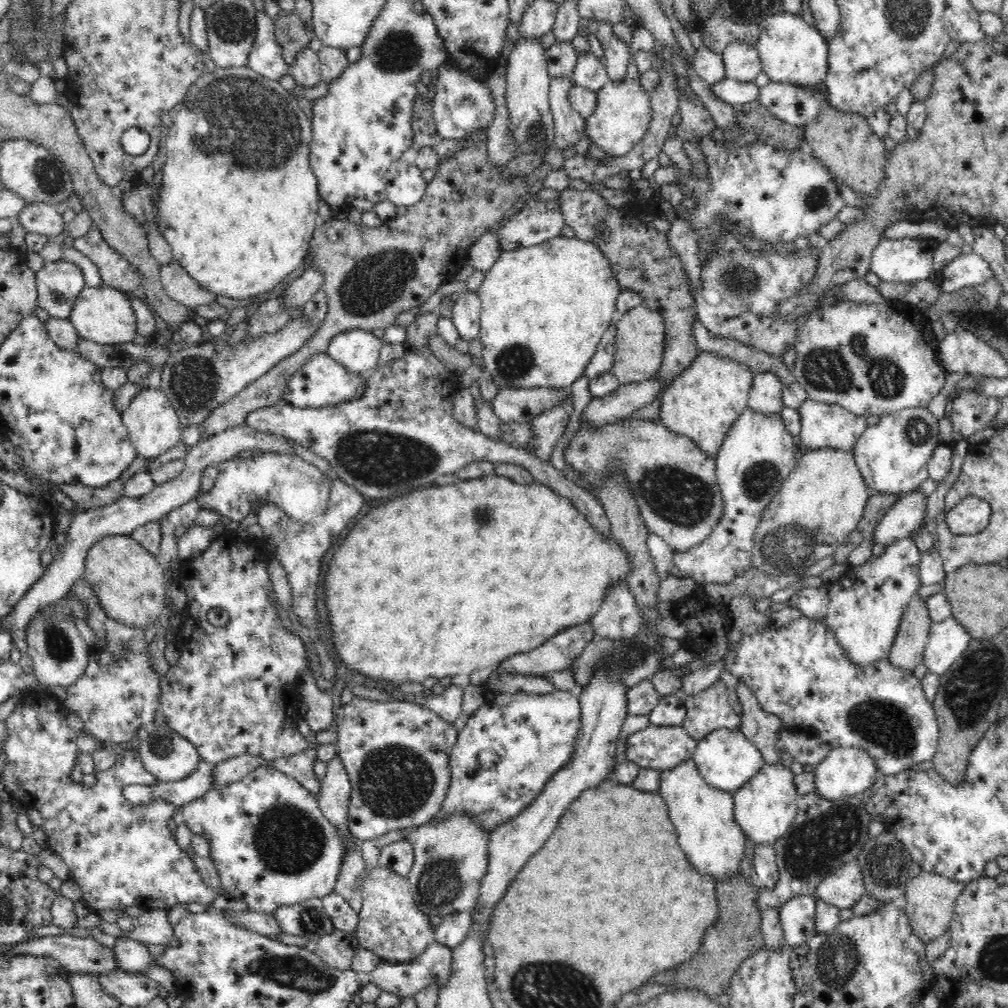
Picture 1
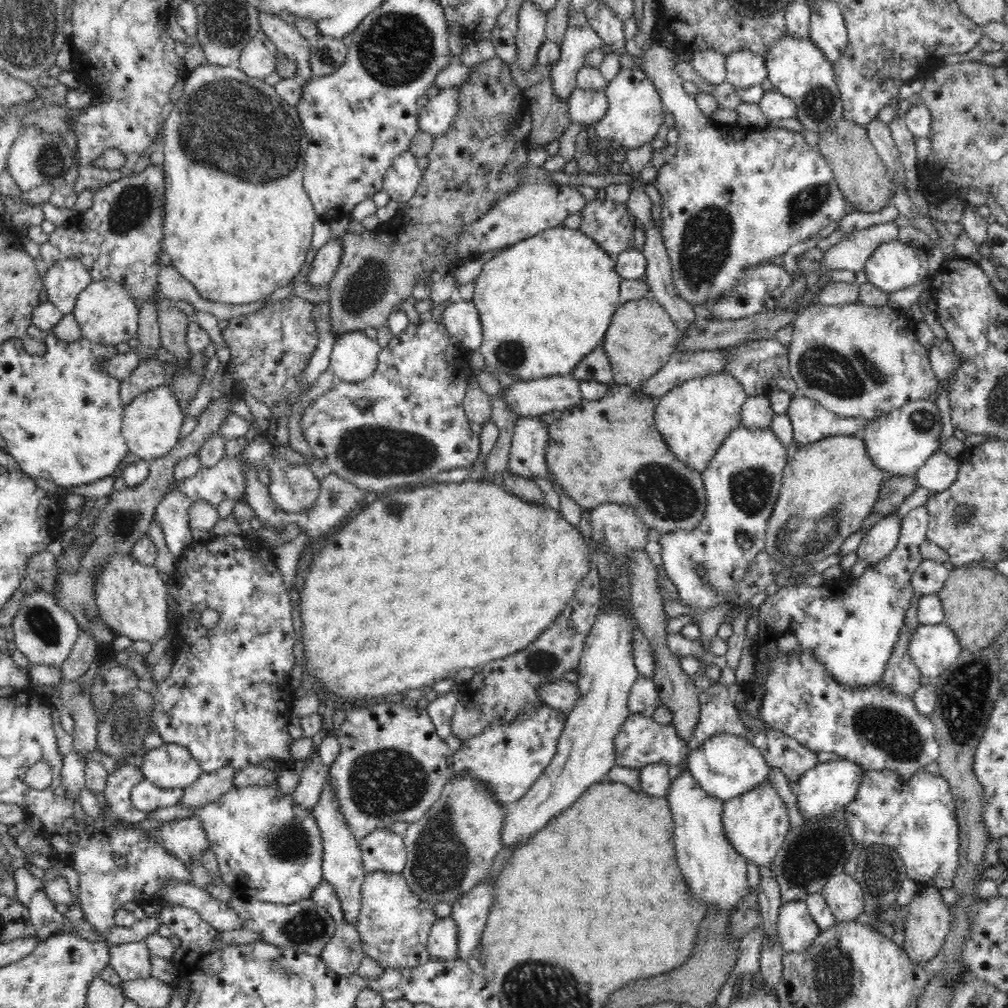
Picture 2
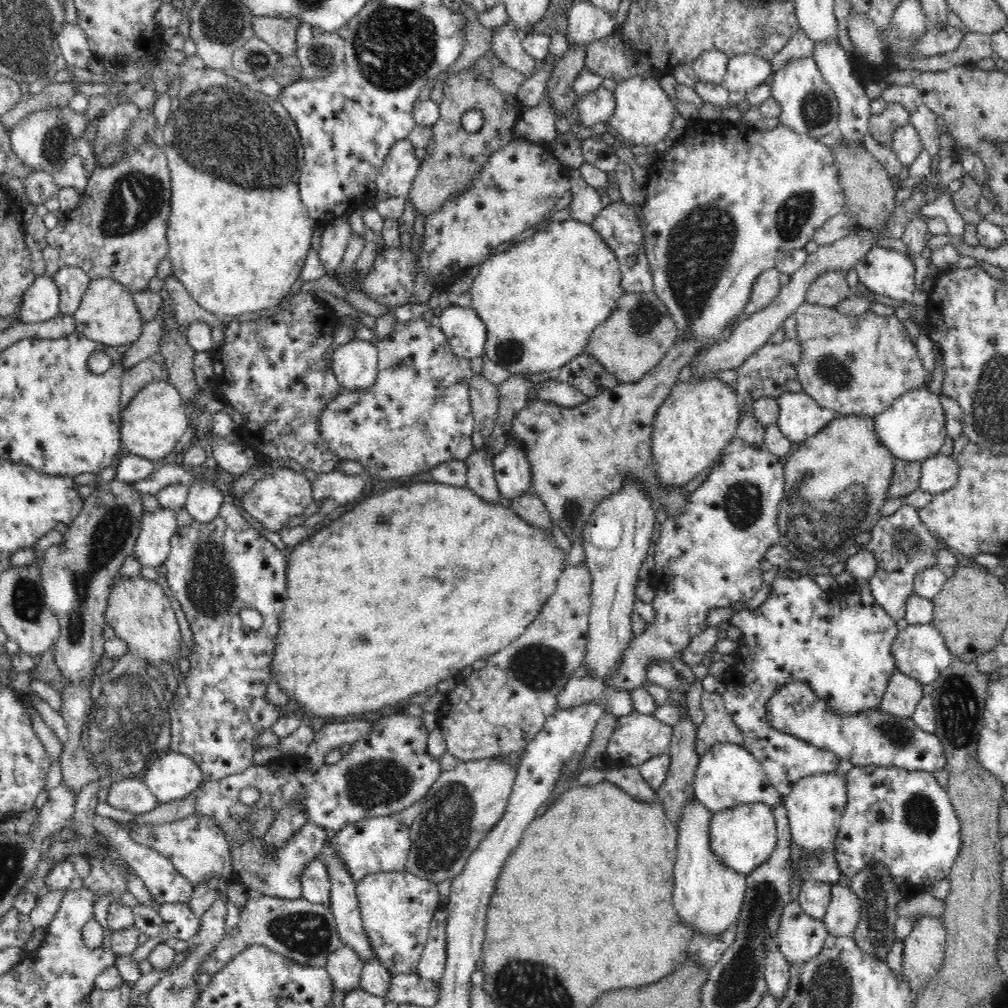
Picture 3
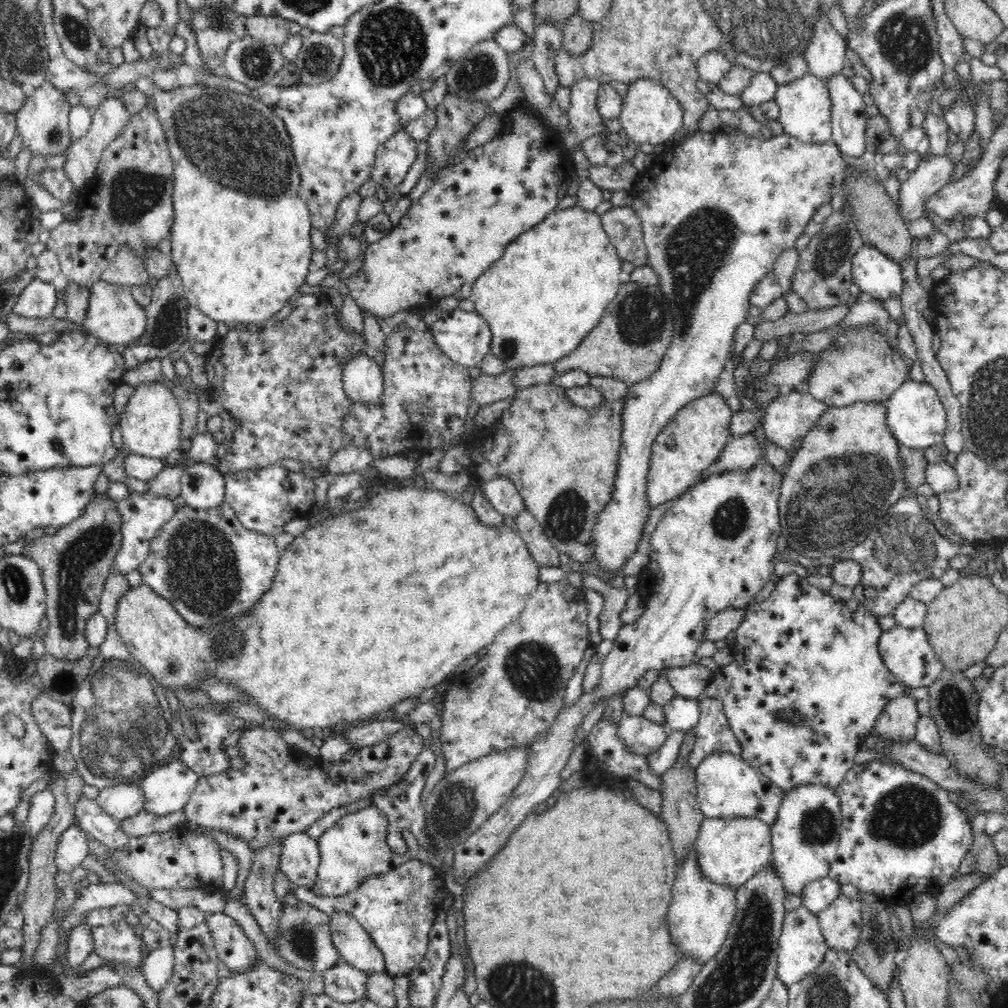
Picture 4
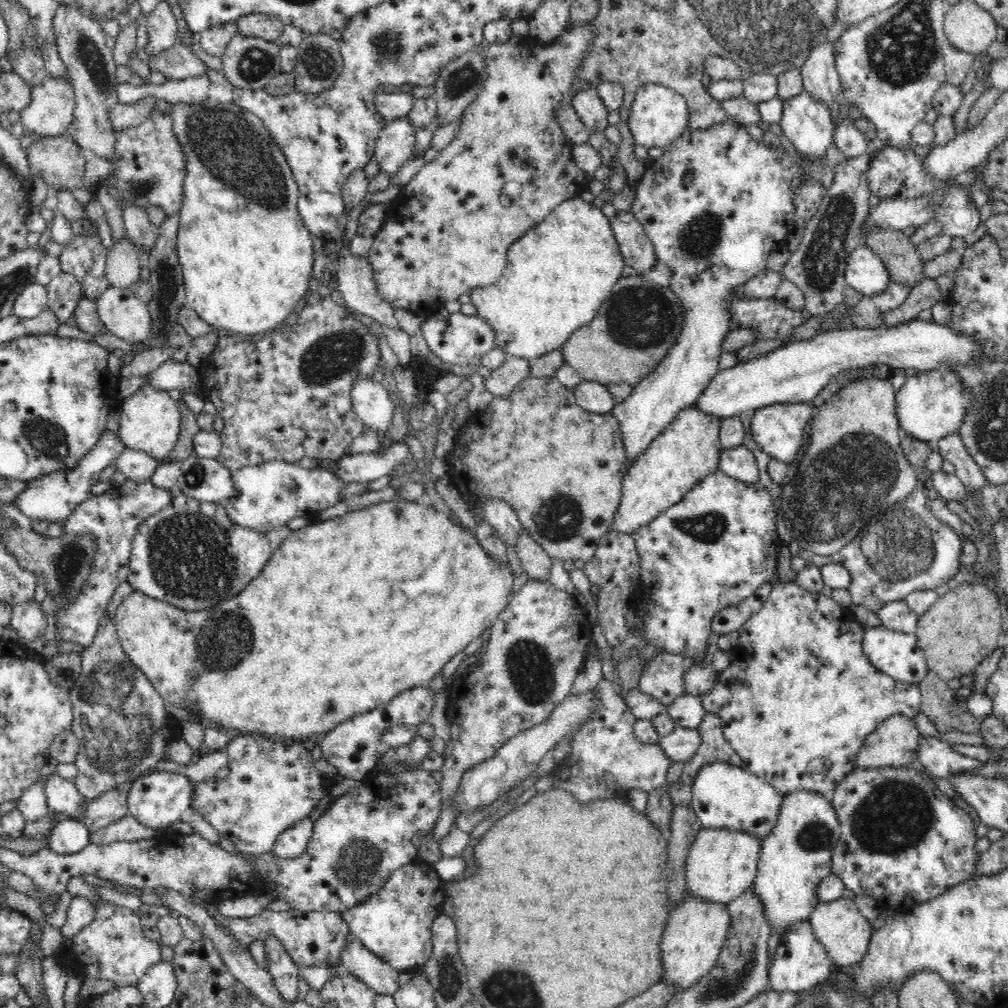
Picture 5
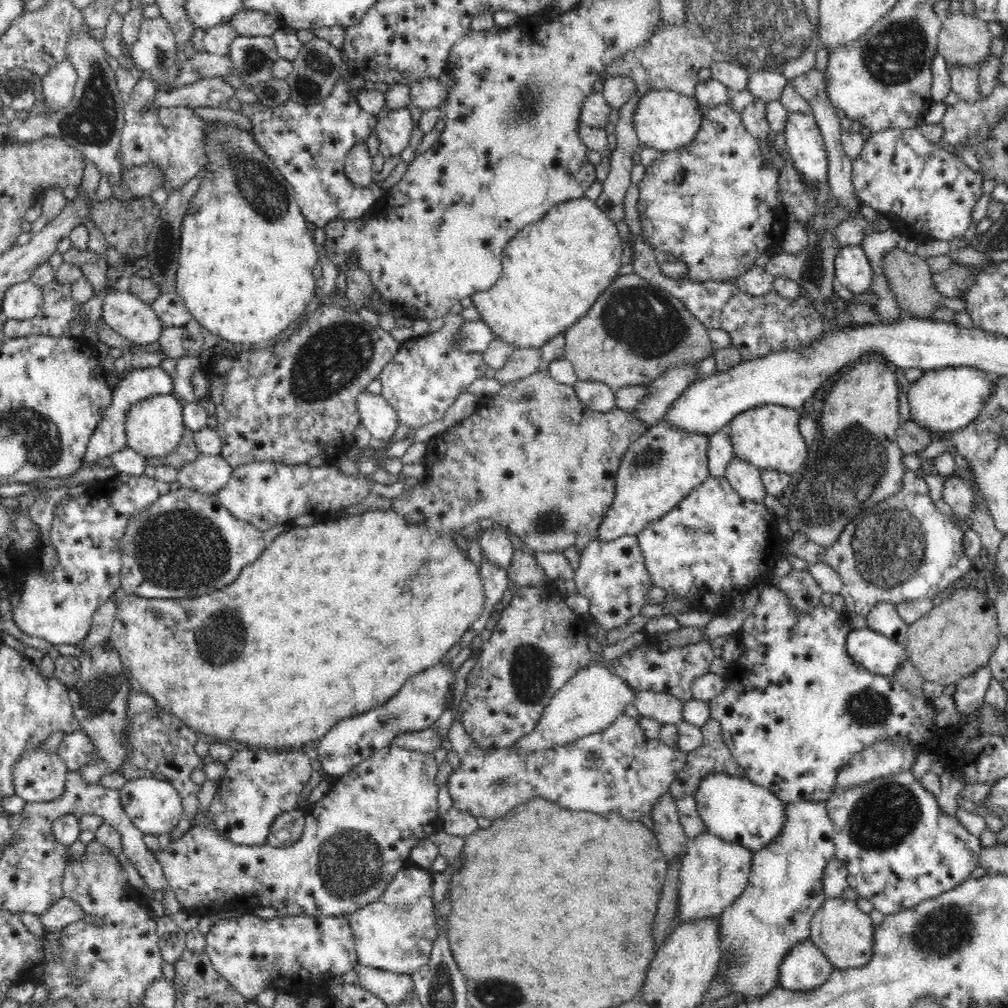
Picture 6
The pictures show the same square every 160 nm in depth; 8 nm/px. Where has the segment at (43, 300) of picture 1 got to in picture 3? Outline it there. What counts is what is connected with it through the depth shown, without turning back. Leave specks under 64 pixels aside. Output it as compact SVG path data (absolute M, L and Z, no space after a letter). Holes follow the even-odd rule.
M60 263L53 279L60 291L60 313L73 316L80 307L91 278L78 266L71 267Z

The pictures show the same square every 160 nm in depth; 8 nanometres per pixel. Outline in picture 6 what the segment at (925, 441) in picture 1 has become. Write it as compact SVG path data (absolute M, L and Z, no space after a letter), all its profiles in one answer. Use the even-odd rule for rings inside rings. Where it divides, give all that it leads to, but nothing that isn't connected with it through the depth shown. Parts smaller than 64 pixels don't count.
M947 366L926 371L907 391L910 416L934 436L943 432L954 433L980 416L996 384L994 374L969 366Z

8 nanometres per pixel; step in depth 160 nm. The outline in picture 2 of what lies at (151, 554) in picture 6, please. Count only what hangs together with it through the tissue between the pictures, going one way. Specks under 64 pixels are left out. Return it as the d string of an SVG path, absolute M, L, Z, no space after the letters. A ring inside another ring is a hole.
M226 534L226 536L212 536L203 538L200 541L190 543L175 562L176 572L174 578L178 581L179 595L177 602L181 618L185 624L183 638L184 649L180 649L173 659L173 667L164 681L156 685L150 684L148 690L153 694L155 705L151 714L151 722L155 725L157 734L163 738L166 744L177 744L188 749L191 755L199 762L204 773L216 772L218 768L227 766L228 768L242 769L246 766L258 765L266 758L276 759L282 763L291 763L288 745L293 740L288 734L288 722L292 716L293 690L290 685L290 670L294 666L294 644L296 644L296 630L294 630L294 616L292 616L292 602L290 593L284 583L284 578L280 574L275 556L268 552L264 546L260 546L256 538L251 539L246 536L236 534ZM206 608L214 608L219 614L219 618L214 628L206 628L200 623L202 612Z

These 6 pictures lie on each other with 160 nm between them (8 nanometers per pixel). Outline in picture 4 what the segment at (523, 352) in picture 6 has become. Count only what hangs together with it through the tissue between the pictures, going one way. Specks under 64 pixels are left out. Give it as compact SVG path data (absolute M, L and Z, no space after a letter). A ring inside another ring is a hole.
M507 367L502 374L496 376L481 373L477 379L473 380L472 399L482 407L510 398L516 392L514 387L514 372L516 371L517 369Z

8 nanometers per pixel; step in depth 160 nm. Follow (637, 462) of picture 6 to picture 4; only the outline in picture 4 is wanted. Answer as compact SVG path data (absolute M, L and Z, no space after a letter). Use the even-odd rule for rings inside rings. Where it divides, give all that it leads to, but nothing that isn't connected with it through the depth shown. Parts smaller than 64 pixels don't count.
M708 392L690 402L658 433L652 446L647 472L647 499L650 509L675 500L691 489L711 464L714 464L732 438L730 423L734 412L717 392Z

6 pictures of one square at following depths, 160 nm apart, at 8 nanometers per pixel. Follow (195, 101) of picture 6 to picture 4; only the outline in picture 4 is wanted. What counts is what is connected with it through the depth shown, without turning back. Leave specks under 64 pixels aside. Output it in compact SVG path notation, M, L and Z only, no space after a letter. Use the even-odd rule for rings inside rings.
M120 97L105 99L96 110L93 110L91 127L88 129L86 136L78 138L76 142L68 147L63 171L69 175L73 188L80 190L84 184L91 181L96 173L102 152L122 132L122 128L130 122L130 112L127 112L121 99Z

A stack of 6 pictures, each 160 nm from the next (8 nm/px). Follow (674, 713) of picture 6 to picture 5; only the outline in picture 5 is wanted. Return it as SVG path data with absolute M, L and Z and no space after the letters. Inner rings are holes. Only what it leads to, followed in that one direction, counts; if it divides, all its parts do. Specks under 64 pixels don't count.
M602 678L594 689L600 702L594 708L590 720L582 724L571 740L570 753L554 768L553 789L569 792L574 800L586 804L600 798L627 800L631 790L650 793L666 786L668 768L672 759L664 753L660 743L642 743L636 733L634 724L638 719L656 718L667 712L667 706L660 703L650 694L644 694L639 687L630 690L624 701L616 700L612 693L612 684Z

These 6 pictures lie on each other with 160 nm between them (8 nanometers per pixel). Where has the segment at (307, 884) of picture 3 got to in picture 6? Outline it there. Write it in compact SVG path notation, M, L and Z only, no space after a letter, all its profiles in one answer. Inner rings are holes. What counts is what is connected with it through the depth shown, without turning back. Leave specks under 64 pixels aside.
M294 809L276 815L274 822L270 825L267 842L275 847L286 847L300 838L304 825L304 810Z

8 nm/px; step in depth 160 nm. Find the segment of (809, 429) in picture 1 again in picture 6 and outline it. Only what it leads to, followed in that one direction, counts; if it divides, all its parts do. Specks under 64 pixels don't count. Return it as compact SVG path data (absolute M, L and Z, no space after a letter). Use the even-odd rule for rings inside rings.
M759 404L754 408L745 410L737 414L724 428L727 429L729 440L733 444L735 456L757 466L762 470L777 470L786 474L796 474L800 466L806 460L808 447L804 443L804 438L798 429L800 424L801 410L792 409L780 405Z

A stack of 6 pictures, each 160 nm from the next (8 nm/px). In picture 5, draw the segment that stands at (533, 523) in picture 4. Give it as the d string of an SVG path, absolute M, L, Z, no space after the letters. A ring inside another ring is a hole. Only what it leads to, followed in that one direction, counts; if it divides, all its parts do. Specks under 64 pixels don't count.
M523 530L518 538L515 550L520 558L522 570L531 581L549 581L552 557Z

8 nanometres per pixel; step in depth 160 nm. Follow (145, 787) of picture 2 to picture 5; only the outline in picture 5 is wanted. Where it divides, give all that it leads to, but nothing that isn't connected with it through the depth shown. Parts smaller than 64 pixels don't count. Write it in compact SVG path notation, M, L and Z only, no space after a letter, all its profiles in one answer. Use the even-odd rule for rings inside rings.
M114 788L100 794L86 804L87 811L82 823L90 834L120 820L129 813L128 793L129 791Z

